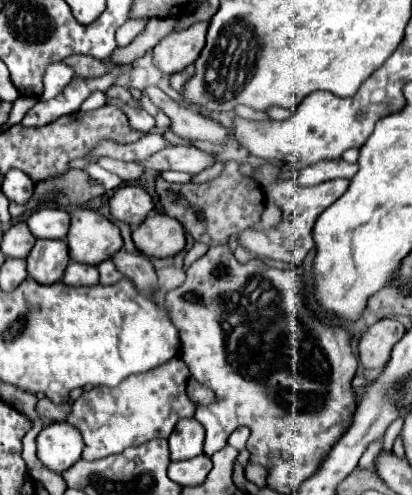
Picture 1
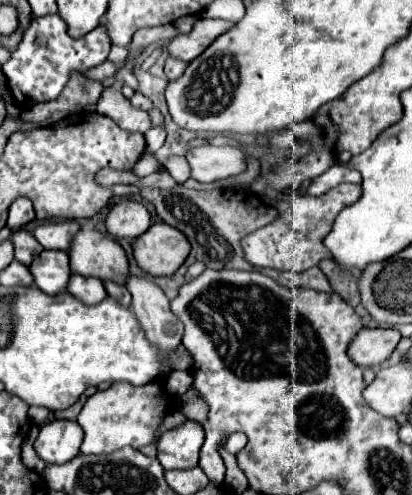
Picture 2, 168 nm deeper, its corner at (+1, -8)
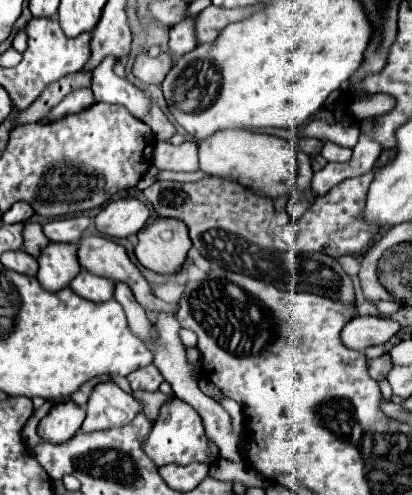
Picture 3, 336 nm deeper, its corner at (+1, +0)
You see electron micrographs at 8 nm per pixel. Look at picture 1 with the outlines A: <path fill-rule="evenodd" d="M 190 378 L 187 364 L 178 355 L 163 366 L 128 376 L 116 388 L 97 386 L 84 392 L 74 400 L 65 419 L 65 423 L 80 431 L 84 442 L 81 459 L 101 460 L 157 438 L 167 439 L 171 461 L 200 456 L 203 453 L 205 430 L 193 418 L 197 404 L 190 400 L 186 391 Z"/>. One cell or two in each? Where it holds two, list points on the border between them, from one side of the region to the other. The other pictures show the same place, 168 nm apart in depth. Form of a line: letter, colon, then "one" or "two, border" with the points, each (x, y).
A: two, border (192, 418), (181, 419), (166, 438)

